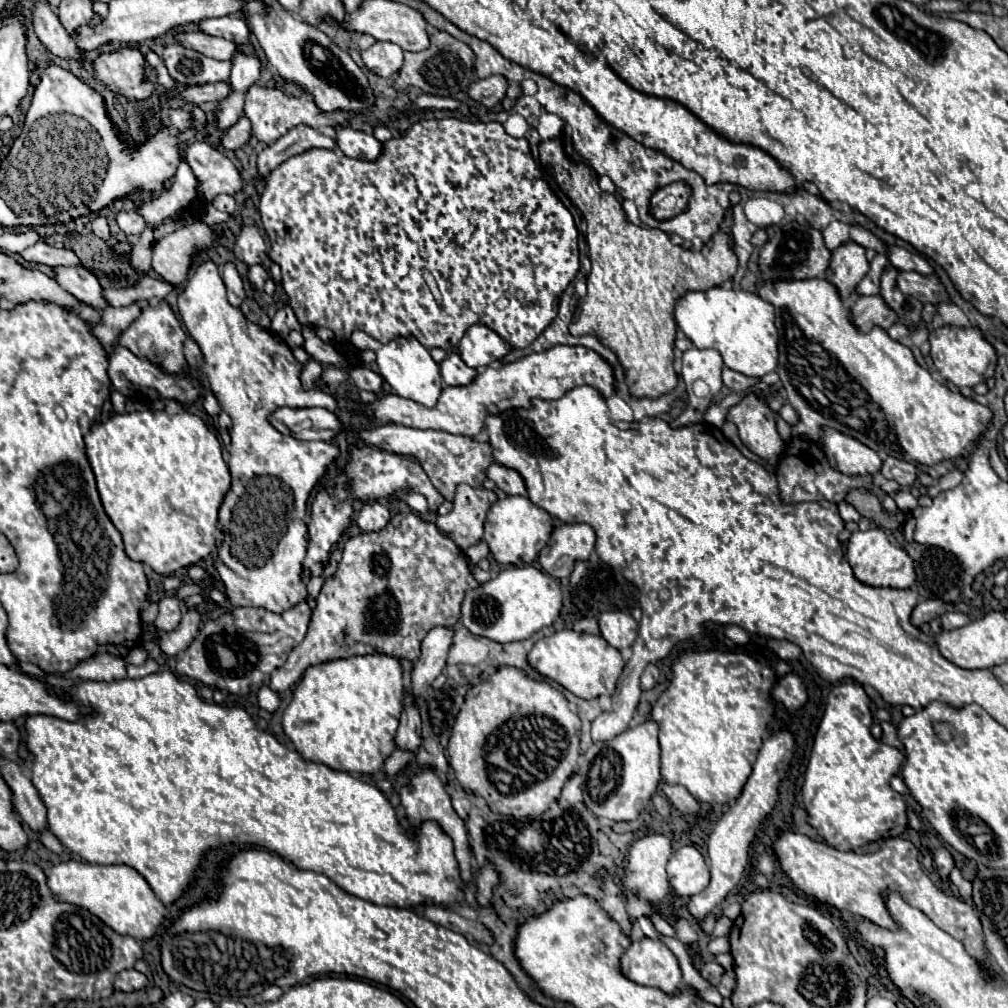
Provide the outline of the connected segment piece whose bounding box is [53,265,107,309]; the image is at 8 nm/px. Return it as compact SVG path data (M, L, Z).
M59 265L59 267L53 267L53 271L57 275L57 283L73 297L77 297L79 301L93 305L97 309L107 307L107 303L103 299L103 289L101 289L97 277L89 269L85 269L83 265L77 265L77 267Z

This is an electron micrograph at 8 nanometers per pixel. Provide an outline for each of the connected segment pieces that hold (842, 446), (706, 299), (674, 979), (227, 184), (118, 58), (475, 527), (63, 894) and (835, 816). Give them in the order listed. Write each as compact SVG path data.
M825 427L821 435L821 445L831 465L839 469L841 473L847 473L847 475L871 473L873 475L879 471L879 465L881 465L879 455L849 435L843 435L831 427Z
M713 287L709 291L691 291L687 295L683 295L677 301L677 309L675 309L675 319L681 331L685 331L685 335L693 341L695 347L699 349L717 349L725 361L725 365L733 371L739 371L747 377L763 377L771 371L777 369L777 327L775 327L775 311L773 305L769 301L763 301L759 295L755 293L747 293L747 291L733 291L733 289L723 289L723 287Z
M649 937L631 945L631 949L621 957L621 969L631 977L631 981L659 987L665 993L677 991L683 981L679 961L671 949L663 941Z
M191 141L183 147L183 157L197 177L197 191L205 201L213 201L221 193L235 195L243 189L237 167L205 141Z
M119 47L99 53L93 61L95 81L129 101L145 101L155 93L155 89L146 79L144 65L143 53L137 47Z
M465 483L457 485L453 511L437 517L437 529L447 535L459 549L475 545L483 537L483 521L487 509L497 501L497 495L487 489L475 489Z
M63 861L51 867L51 873L47 875L47 885L57 901L89 909L117 933L131 935L139 941L153 937L157 927L167 917L165 905L151 893L147 881L127 865L93 865L87 861Z
M849 681L833 687L827 697L827 707L823 711L819 729L815 733L813 749L805 769L801 797L807 809L807 823L817 831L819 837L823 837L825 843L829 843L839 851L855 851L857 847L863 847L869 841L899 837L907 829L905 801L889 785L889 779L897 775L903 765L903 753L895 747L879 743L869 731L871 721L873 717L869 711L869 697L861 685Z

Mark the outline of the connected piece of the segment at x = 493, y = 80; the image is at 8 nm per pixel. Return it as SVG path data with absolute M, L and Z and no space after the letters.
M491 75L471 83L469 97L483 103L485 107L493 107L505 97L505 91L507 91L505 87L507 87L507 81L503 75Z

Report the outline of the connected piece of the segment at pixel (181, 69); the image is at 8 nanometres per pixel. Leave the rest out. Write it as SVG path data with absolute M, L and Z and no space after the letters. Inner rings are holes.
M175 43L165 47L163 63L167 63L171 77L179 77L179 83L183 87L229 81L233 65L233 63L219 63L201 53L195 53L193 49Z

